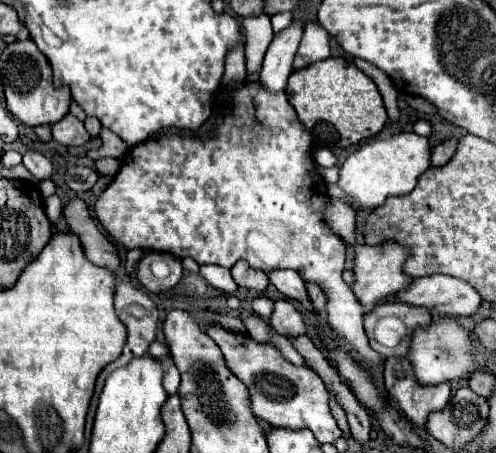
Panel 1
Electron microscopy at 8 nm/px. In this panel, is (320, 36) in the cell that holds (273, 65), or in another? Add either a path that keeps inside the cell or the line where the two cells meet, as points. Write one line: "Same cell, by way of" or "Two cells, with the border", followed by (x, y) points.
Two cells, with the border (293, 71), (293, 60), (296, 56), (298, 47), (300, 46), (300, 41), (303, 35), (303, 26)

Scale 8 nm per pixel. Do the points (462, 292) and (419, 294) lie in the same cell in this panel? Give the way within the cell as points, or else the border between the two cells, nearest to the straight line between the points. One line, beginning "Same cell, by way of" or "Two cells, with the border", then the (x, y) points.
Same cell, by way of (441, 279)

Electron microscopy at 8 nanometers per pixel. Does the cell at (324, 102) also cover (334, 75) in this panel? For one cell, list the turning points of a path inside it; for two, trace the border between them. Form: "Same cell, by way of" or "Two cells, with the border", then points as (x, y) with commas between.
Same cell, by way of (332, 101), (324, 85)

